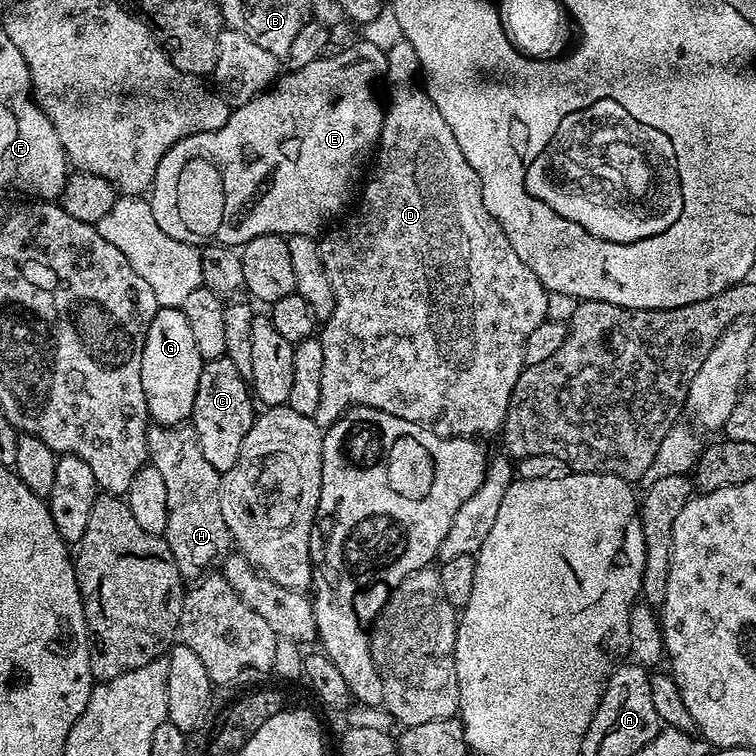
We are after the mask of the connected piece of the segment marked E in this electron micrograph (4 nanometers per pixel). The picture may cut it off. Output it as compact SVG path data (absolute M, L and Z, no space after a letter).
M360 38L357 39L357 44L352 44L349 48L348 45L341 47L338 54L323 55L319 60L310 62L310 66L302 66L287 74L281 75L269 91L259 92L245 104L235 105L229 111L226 126L213 132L199 132L178 141L164 155L162 162L158 162L156 177L150 189L150 203L154 222L158 222L158 226L162 226L162 230L166 230L166 234L170 234L170 238L189 242L204 240L203 242L243 246L259 236L282 236L285 238L312 236L316 234L316 231L319 233L325 227L323 224L327 220L335 221L345 211L344 203L347 202L348 195L352 192L352 179L356 176L356 168L362 167L364 163L366 163L365 165L369 163L370 157L375 153L380 143L380 131L384 125L384 104L381 97L380 100L376 97L376 83L379 80L383 81L388 75L388 53Z

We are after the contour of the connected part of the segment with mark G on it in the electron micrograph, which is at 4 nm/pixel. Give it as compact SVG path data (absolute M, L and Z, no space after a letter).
M157 307L142 350L142 390L146 394L149 417L157 424L182 424L194 410L198 378L205 361L198 354L194 333L180 308Z

